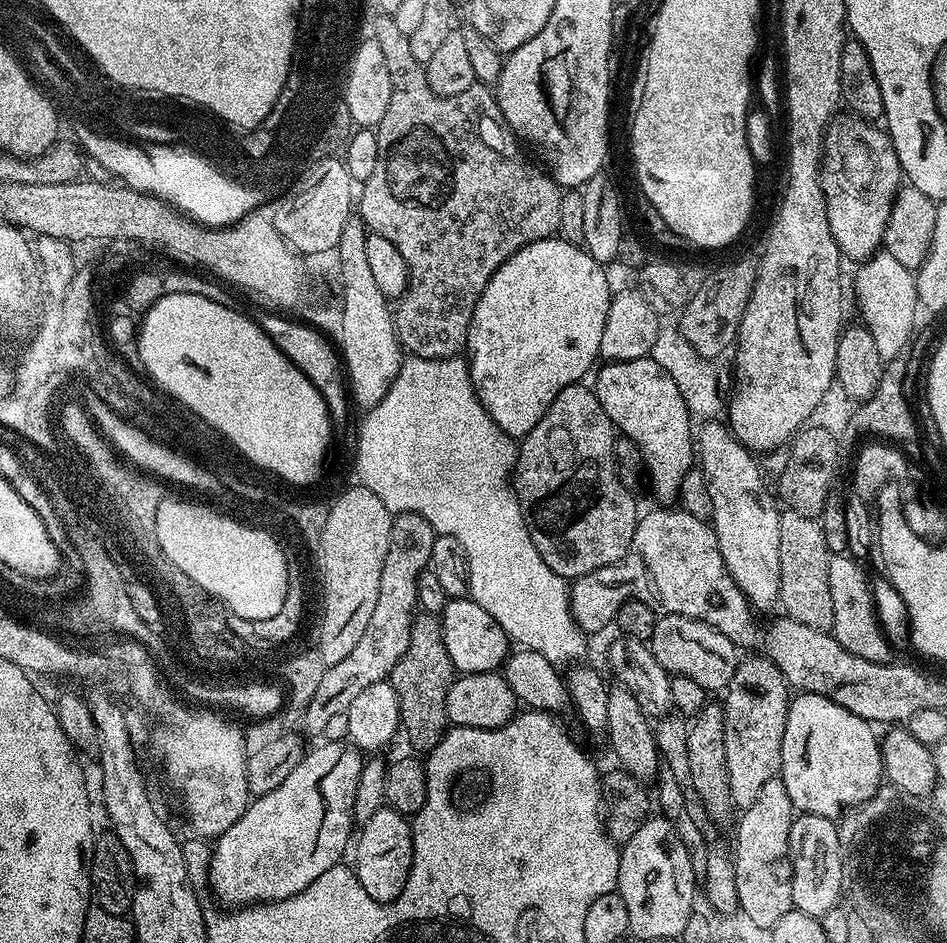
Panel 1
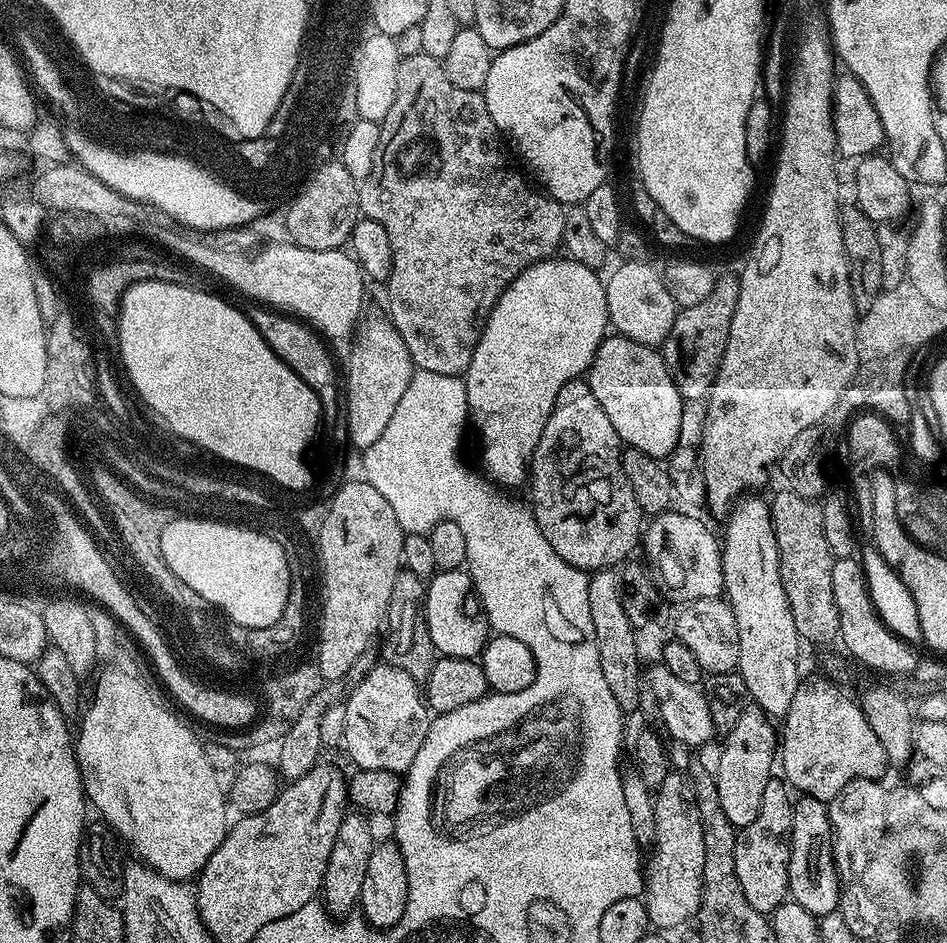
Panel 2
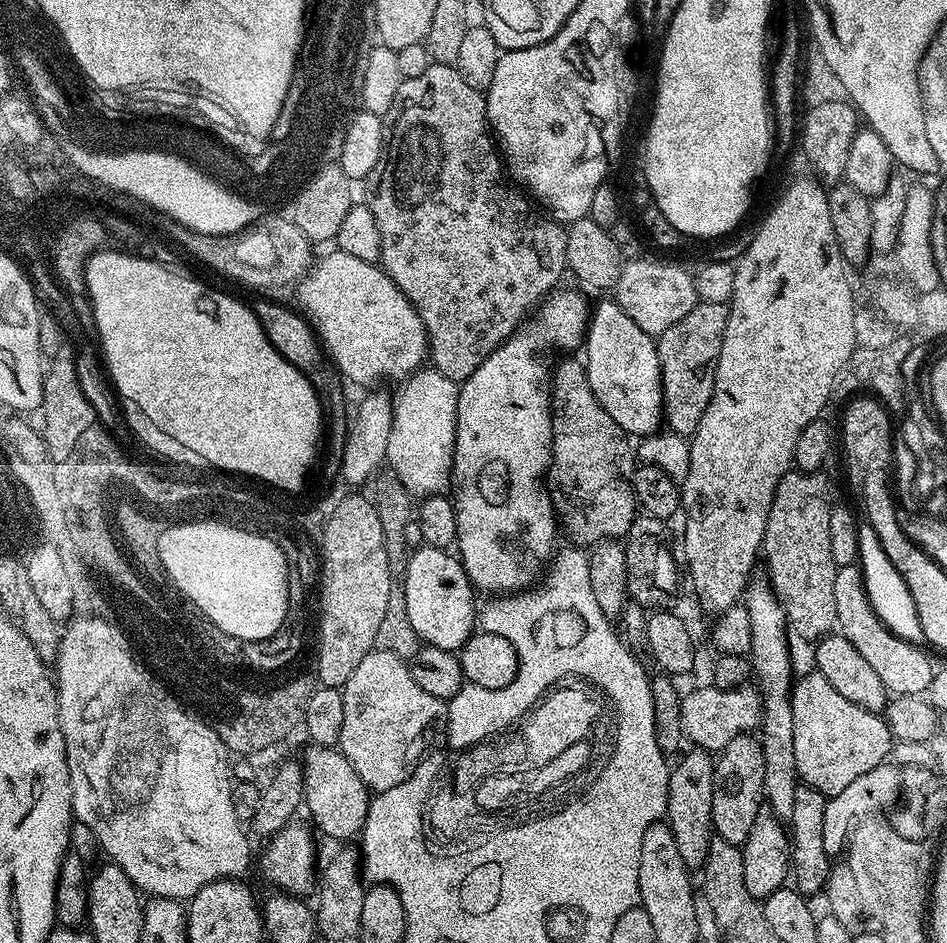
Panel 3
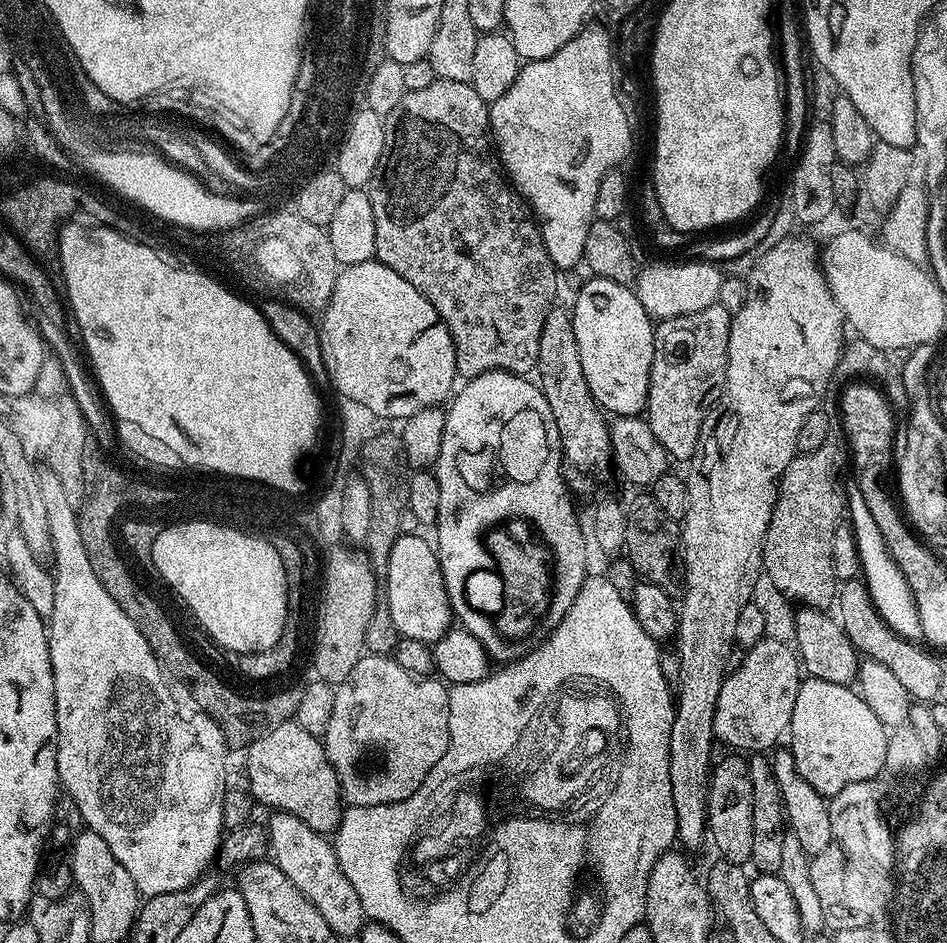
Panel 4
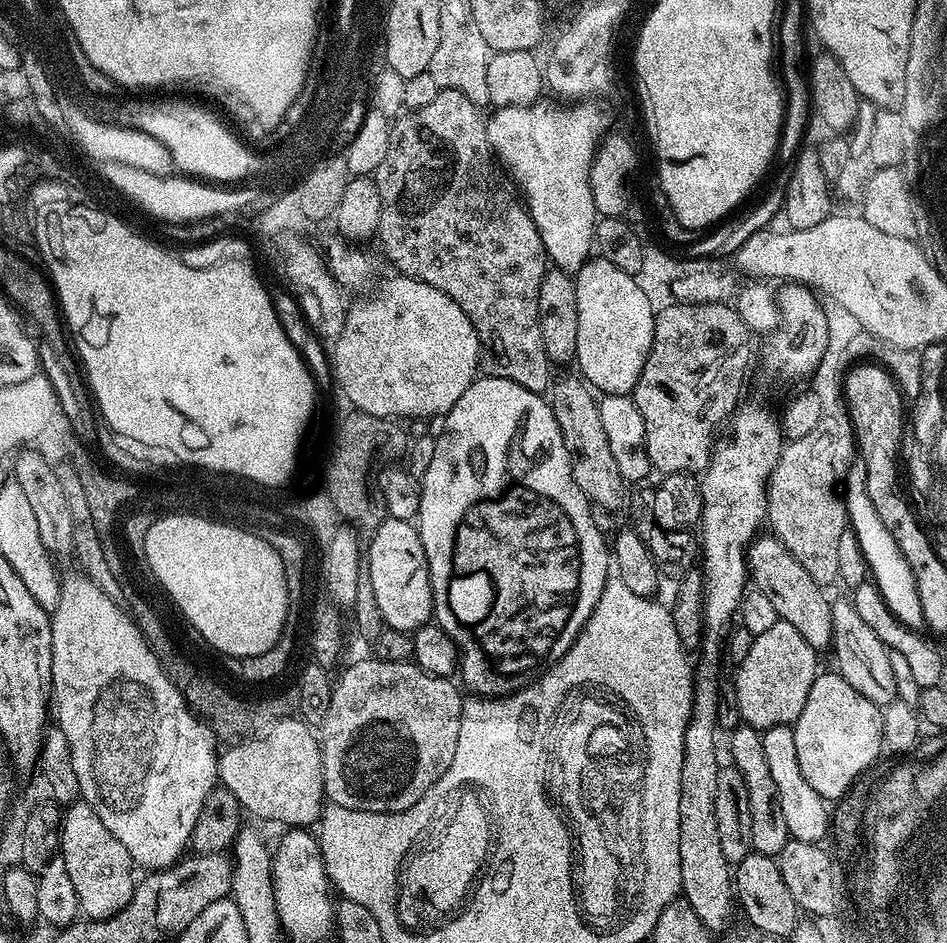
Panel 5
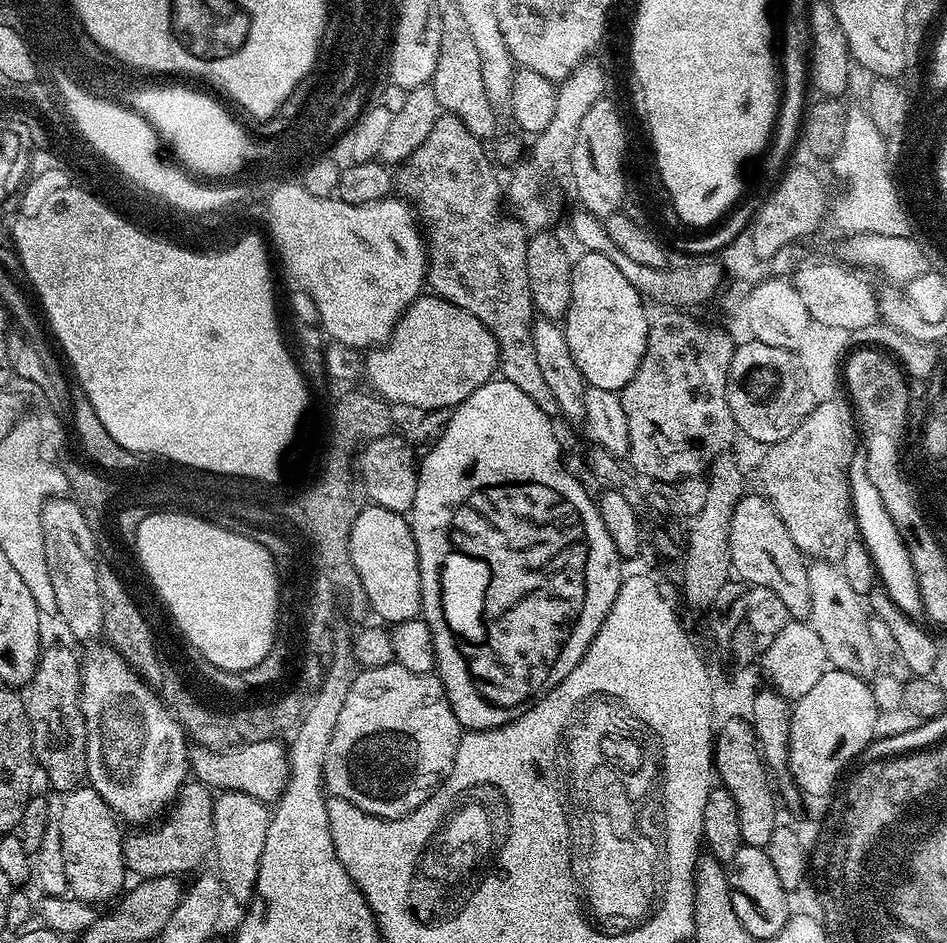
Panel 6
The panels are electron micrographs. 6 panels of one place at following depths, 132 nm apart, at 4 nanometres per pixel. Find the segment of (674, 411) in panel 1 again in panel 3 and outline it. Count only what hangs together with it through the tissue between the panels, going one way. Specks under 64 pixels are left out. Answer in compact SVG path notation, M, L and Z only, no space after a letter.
M604 299L608 300L591 309L586 325L586 367L590 390L594 390L594 398L602 402L602 410L618 422L625 434L636 435L636 438L651 436L661 427L664 415L664 388L660 384L656 340L647 336L615 299Z

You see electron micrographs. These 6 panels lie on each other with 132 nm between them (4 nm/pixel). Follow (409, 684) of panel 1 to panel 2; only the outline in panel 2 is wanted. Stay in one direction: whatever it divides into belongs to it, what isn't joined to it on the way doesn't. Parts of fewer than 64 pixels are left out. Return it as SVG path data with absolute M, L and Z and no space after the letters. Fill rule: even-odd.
M402 570L398 578L394 578L394 586L390 589L390 602L386 617L386 635L384 640L383 663L392 664L398 670L406 670L410 678L418 682L427 681L428 675L438 659L434 642L430 638L430 630L424 621L424 593L426 584L418 574ZM388 632L388 637L387 636Z

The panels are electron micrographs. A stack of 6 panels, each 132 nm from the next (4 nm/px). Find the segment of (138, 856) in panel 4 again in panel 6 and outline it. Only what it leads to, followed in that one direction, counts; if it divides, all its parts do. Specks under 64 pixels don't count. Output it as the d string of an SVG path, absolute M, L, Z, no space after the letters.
M103 646L104 648L92 648L85 656L82 656L80 666L80 705L82 706L82 714L86 718L86 766L88 774L87 783L94 790L98 790L98 794L102 794L102 798L112 811L116 813L121 821L129 820L132 826L144 826L149 822L155 821L175 800L180 792L181 786L189 779L190 776L190 740L186 735L184 728L181 726L176 717L172 715L167 704L158 695L157 689L148 681L144 680L135 672L127 662L124 661L111 646Z

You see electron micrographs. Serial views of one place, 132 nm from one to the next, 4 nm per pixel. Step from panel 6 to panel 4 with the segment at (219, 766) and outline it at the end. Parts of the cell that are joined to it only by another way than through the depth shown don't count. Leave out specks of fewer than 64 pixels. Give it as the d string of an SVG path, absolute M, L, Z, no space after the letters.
M289 722L272 728L259 736L246 749L248 755L248 784L247 791L257 805L265 804L268 810L286 811L296 815L306 826L321 834L335 833L342 819L342 797L340 783L336 771L330 766L328 756L324 753L321 737L307 733L298 723Z

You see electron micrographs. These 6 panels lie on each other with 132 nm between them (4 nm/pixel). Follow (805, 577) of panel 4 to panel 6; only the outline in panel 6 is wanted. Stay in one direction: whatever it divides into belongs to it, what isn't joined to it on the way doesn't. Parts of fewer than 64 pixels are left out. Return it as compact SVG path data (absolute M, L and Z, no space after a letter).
M844 398L821 399L816 409L794 430L794 434L763 449L764 457L760 460L760 484L764 487L761 488L762 495L771 502L774 510L778 510L778 518L786 522L786 530L790 530L790 538L794 538L794 546L798 546L798 550L813 561L839 562L857 531L848 486L848 471L857 443L858 429L851 403Z

